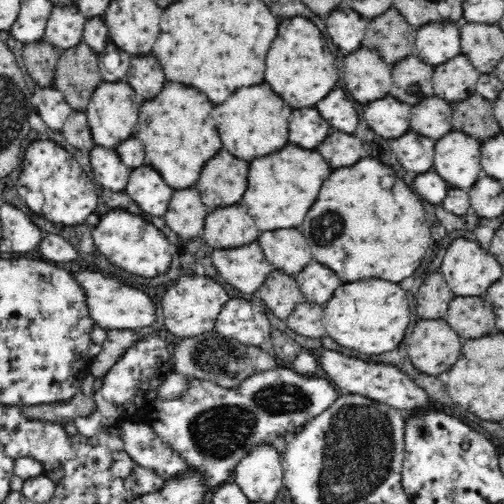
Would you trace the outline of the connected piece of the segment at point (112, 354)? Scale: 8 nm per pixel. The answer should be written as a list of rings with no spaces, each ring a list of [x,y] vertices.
[[[106,329],[104,348],[100,354],[93,357],[90,364],[90,373],[95,377],[103,377],[118,362],[121,357],[136,341],[143,339],[145,332],[138,330]]]

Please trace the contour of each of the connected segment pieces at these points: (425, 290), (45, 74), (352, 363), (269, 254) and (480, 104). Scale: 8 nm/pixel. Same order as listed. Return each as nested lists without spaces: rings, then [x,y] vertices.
[[[430,274],[418,290],[416,312],[420,318],[444,318],[452,300],[452,290],[440,274]]]
[[[48,41],[28,43],[22,48],[22,60],[34,78],[38,88],[51,87],[55,80],[55,70],[61,54],[60,49],[50,45]]]
[[[326,348],[320,352],[317,359],[325,378],[328,378],[341,392],[346,390],[352,394],[359,394],[398,410],[404,410],[407,414],[411,410],[418,410],[418,408],[426,410],[434,406],[428,394],[419,387],[418,383],[408,378],[404,371],[390,364],[372,364],[372,362],[364,362],[358,358],[348,358],[336,350],[326,350]]]
[[[296,228],[292,230],[272,230],[272,232],[262,232],[258,242],[274,270],[278,269],[287,275],[299,273],[312,260],[312,250],[308,246],[308,241]]]
[[[470,96],[466,100],[450,103],[454,130],[462,130],[482,142],[500,135],[502,132],[493,115],[493,104],[492,100],[483,96]]]

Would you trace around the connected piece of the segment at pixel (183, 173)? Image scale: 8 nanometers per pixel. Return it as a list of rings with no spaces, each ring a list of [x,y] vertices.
[[[170,84],[160,94],[156,94],[156,98],[140,104],[136,138],[146,148],[144,164],[154,166],[168,186],[194,186],[206,160],[210,160],[218,150],[222,150],[216,124],[210,116],[212,108],[214,104],[210,104],[204,94],[182,84]]]

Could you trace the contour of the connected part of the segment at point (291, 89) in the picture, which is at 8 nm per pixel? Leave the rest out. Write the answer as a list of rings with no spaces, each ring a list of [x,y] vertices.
[[[294,16],[280,24],[280,34],[276,36],[276,40],[268,50],[264,78],[272,86],[272,90],[280,94],[284,102],[290,104],[292,108],[310,108],[336,86],[338,80],[336,58],[328,50],[322,32],[310,20]]]

